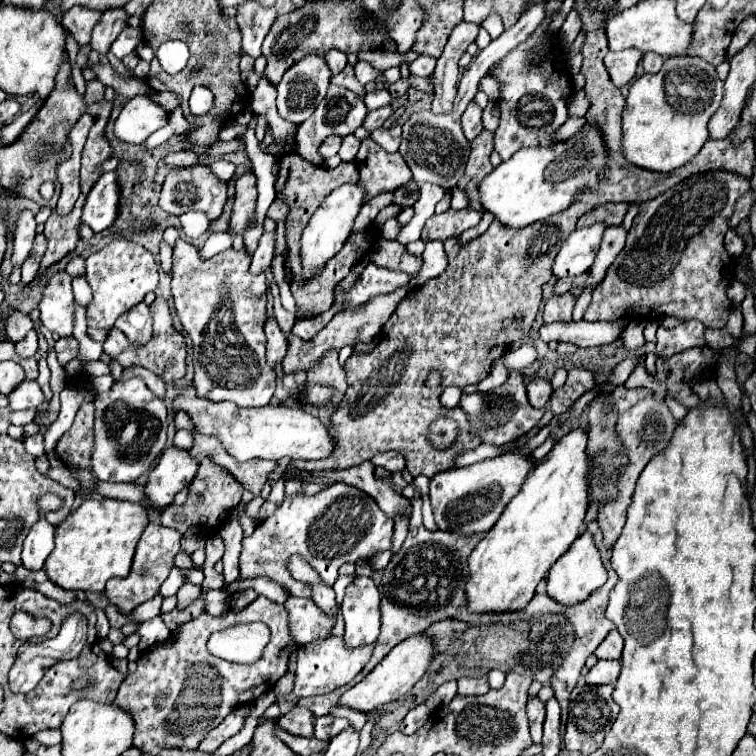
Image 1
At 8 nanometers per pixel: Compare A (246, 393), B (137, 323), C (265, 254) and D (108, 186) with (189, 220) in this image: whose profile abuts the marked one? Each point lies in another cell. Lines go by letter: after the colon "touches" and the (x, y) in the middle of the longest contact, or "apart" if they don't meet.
A: touches (187, 239)
B: apart
C: apart
D: apart

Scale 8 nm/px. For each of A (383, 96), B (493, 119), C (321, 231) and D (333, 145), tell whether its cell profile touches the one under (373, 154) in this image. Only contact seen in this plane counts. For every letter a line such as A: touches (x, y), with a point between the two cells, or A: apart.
A: apart
B: apart
C: touches (365, 188)
D: apart

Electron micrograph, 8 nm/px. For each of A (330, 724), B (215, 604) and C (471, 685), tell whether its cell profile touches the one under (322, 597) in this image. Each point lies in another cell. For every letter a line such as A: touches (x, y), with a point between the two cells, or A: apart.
A: apart
B: apart
C: apart

